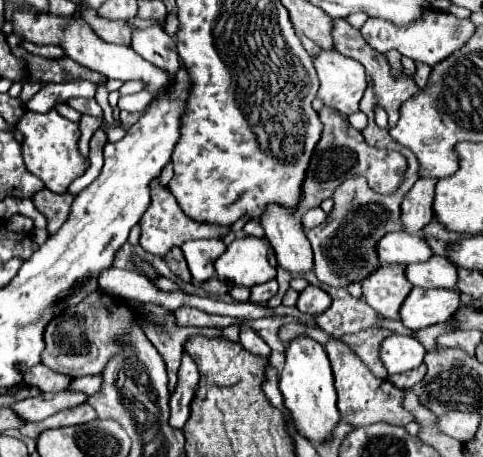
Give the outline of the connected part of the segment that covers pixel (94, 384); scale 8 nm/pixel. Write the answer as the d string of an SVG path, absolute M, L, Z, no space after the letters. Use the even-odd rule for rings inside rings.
M95 375L95 377L79 377L79 379L75 379L75 381L69 385L69 389L73 389L73 391L83 391L83 393L87 393L87 395L93 395L93 393L101 391L101 385L103 385L103 377L101 377L101 375Z

